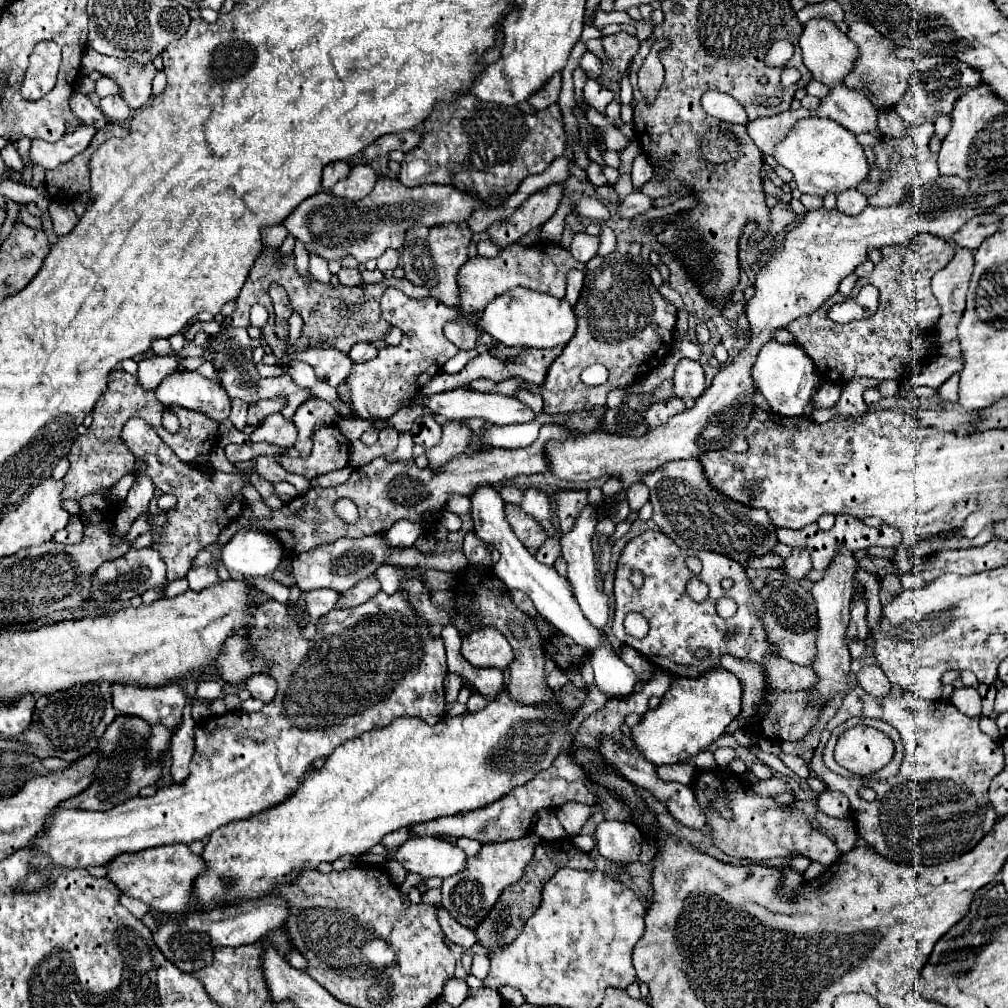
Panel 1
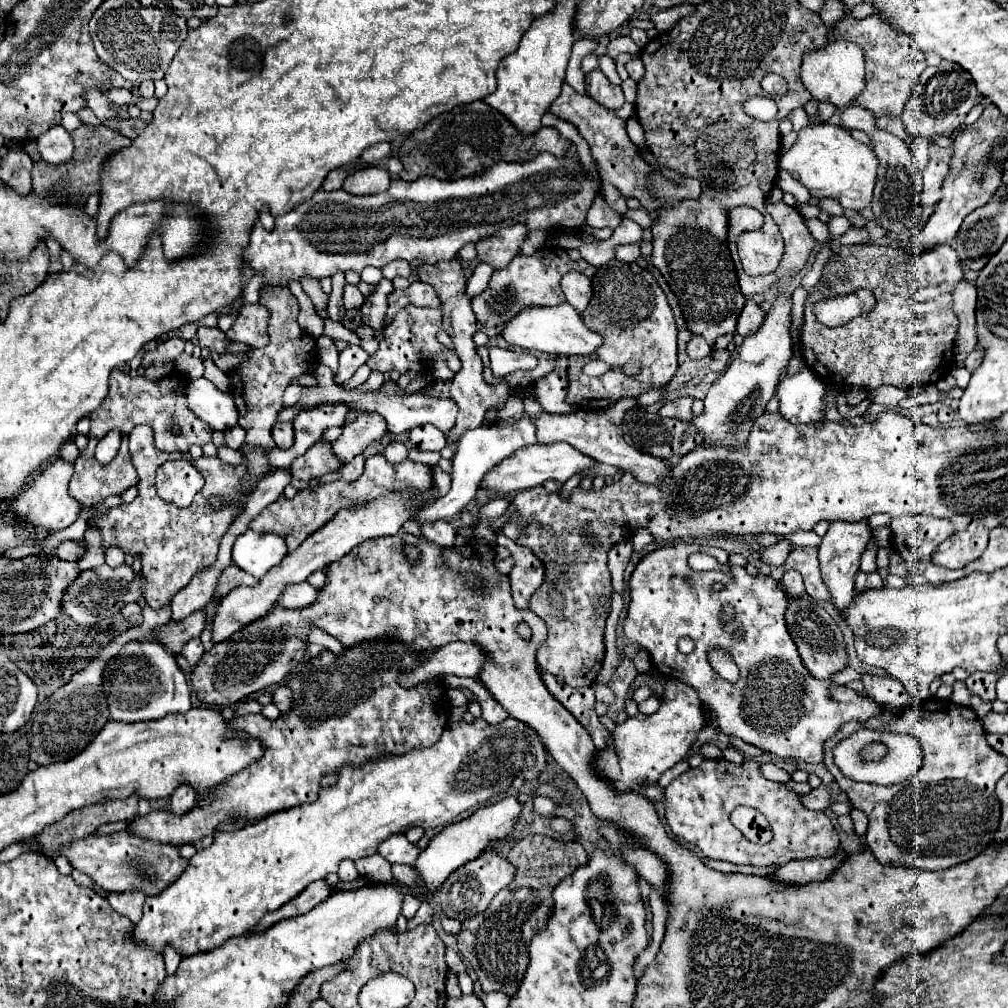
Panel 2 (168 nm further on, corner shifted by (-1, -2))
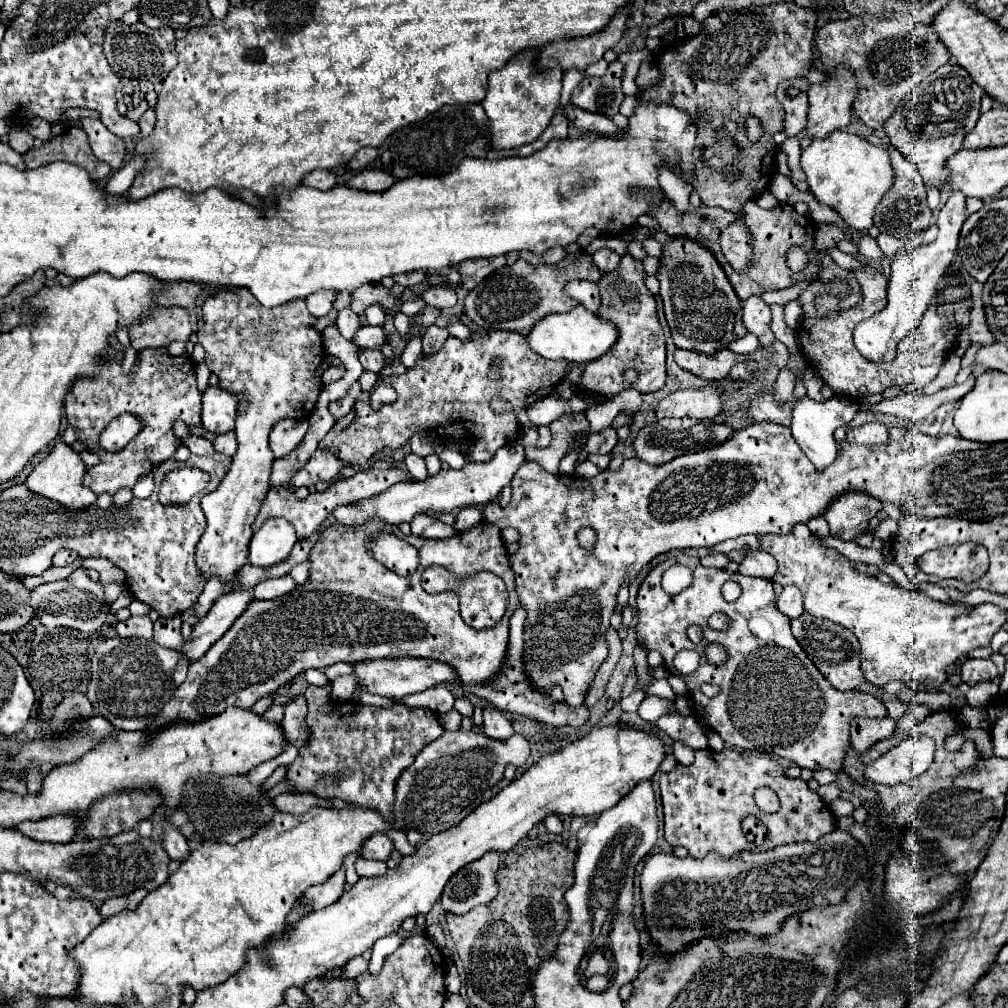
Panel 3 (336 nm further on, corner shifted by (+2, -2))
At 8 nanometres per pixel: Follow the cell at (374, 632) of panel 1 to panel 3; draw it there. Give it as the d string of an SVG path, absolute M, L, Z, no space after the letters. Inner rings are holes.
M328 682L324 686L308 686L304 694L308 702L308 744L298 750L296 760L288 766L286 780L294 784L290 794L308 792L320 798L342 798L344 802L364 804L390 816L396 778L414 762L426 744L444 732L438 714L400 702L394 702L390 708L336 702L330 692L332 688ZM324 706L332 710L326 712Z

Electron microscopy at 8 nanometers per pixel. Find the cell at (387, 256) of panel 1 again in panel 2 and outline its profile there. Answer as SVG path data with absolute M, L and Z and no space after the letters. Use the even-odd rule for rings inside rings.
M395 260L391 264L387 264L387 268L383 268L383 276L387 280L393 280L395 276L403 276L403 278L409 278L411 276L411 266L405 262L405 260Z

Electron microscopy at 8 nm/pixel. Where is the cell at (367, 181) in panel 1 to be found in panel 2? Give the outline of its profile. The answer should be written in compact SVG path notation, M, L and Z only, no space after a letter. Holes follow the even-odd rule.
M369 166L369 168L363 168L363 170L347 176L343 182L343 190L351 192L351 194L379 194L389 188L387 176L389 176L387 170Z

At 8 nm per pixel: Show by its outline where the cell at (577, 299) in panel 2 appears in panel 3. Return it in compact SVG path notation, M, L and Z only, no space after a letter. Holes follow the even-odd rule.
M570 280L564 286L564 294L568 294L570 298L576 298L576 302L582 304L590 312L596 312L600 306L600 292L598 292L598 286L594 282Z

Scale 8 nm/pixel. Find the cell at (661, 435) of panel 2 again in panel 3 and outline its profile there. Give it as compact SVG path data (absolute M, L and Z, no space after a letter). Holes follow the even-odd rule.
M662 418L656 422L644 424L644 428L638 430L638 434L632 442L632 448L640 460L644 460L652 466L660 466L678 456L716 446L716 444L728 440L732 434L734 434L734 430L728 424L716 424L710 420L696 420L696 418Z

